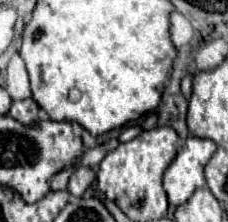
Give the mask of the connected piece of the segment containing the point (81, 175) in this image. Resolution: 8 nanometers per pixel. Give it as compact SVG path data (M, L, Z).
M76 166L76 170L72 172L70 176L70 182L68 182L68 192L76 198L80 198L86 188L96 180L96 172L94 168L86 168L86 166Z

